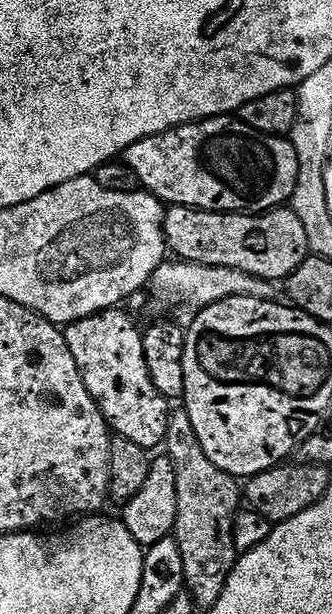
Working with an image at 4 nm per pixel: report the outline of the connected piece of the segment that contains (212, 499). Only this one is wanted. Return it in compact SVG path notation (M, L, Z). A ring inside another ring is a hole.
M173 409L168 416L166 457L174 464L174 480L178 480L178 516L174 537L182 556L184 576L192 580L208 578L211 574L223 575L231 571L238 558L232 523L242 506L242 486L237 479L222 472L206 452L202 452L198 432L194 432L194 424L190 424L187 409L179 409Z

